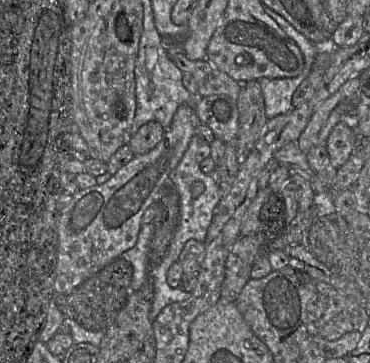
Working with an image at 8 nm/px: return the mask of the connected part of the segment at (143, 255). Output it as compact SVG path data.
M155 224L141 226L135 246L125 251L120 257L129 261L133 267L130 291L139 290L146 281L148 274L148 250L155 230Z

